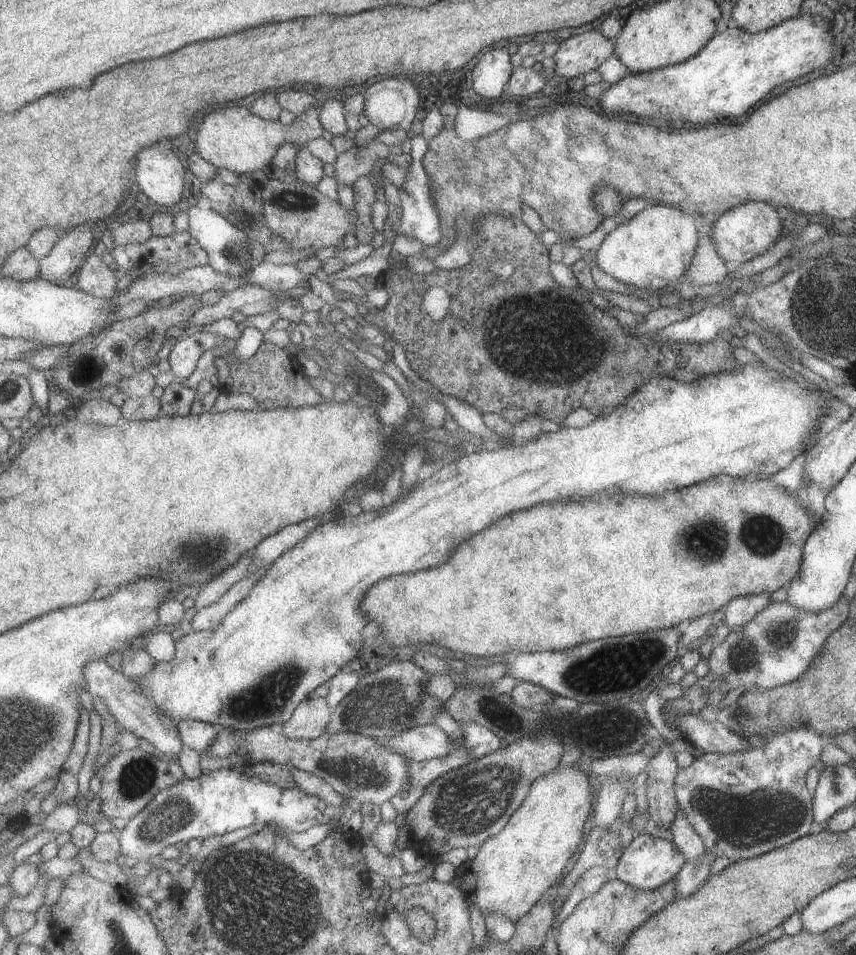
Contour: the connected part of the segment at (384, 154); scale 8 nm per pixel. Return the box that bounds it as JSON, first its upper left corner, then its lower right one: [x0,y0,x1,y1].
[333,137,392,186]

